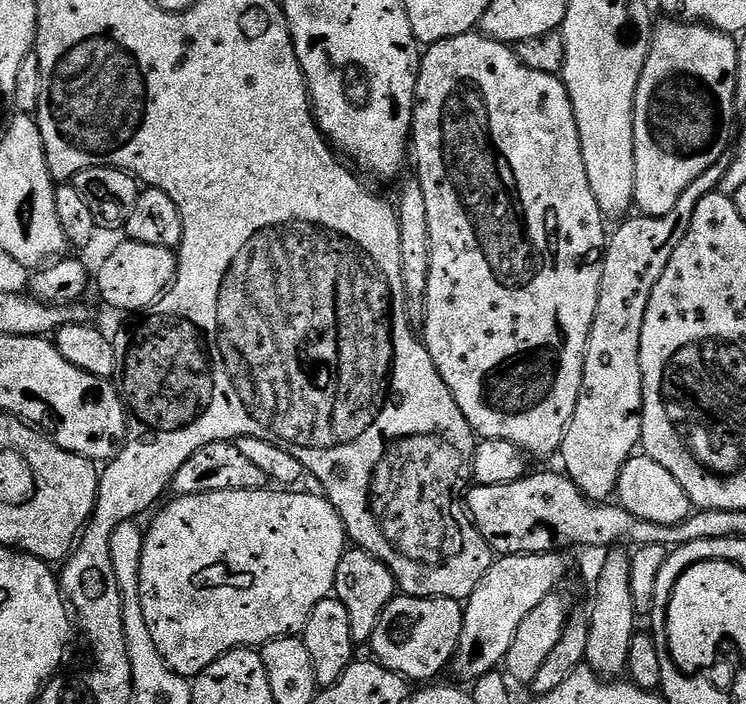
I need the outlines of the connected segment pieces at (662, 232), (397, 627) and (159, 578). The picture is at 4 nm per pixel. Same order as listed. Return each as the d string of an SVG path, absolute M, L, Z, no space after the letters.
M722 159L711 164L706 174L698 174L686 190L682 190L682 198L670 210L670 214L661 216L633 215L625 219L616 233L611 233L604 249L604 265L602 266L602 282L598 310L594 314L592 329L588 335L588 345L584 355L584 377L582 390L574 410L574 418L570 418L568 428L560 443L558 460L561 460L563 471L572 479L574 486L582 490L587 500L608 502L616 496L616 483L626 462L641 447L642 414L644 412L644 383L640 369L640 343L642 342L642 322L646 314L646 306L650 302L650 294L654 286L658 286L658 278L662 278L662 270L666 270L666 262L674 254L674 250L686 238L686 230L690 230L690 222L694 218L694 210L706 194L717 191L720 183L729 175L729 161Z
M398 594L382 610L370 641L377 664L397 672L409 682L432 682L444 667L453 663L464 629L464 604L441 596Z
M259 488L176 496L164 509L161 507L155 513L157 516L153 518L152 525L147 525L140 559L142 615L146 618L150 638L154 638L154 646L158 646L158 654L162 654L164 661L178 675L195 678L202 670L206 670L206 666L210 666L217 658L233 652L236 648L256 648L283 636L300 636L304 627L310 622L310 614L314 614L314 606L318 606L318 602L329 599L333 595L338 562L342 562L346 551L346 533L338 510L334 510L334 506L324 496L306 494L302 490L272 491L268 488Z

